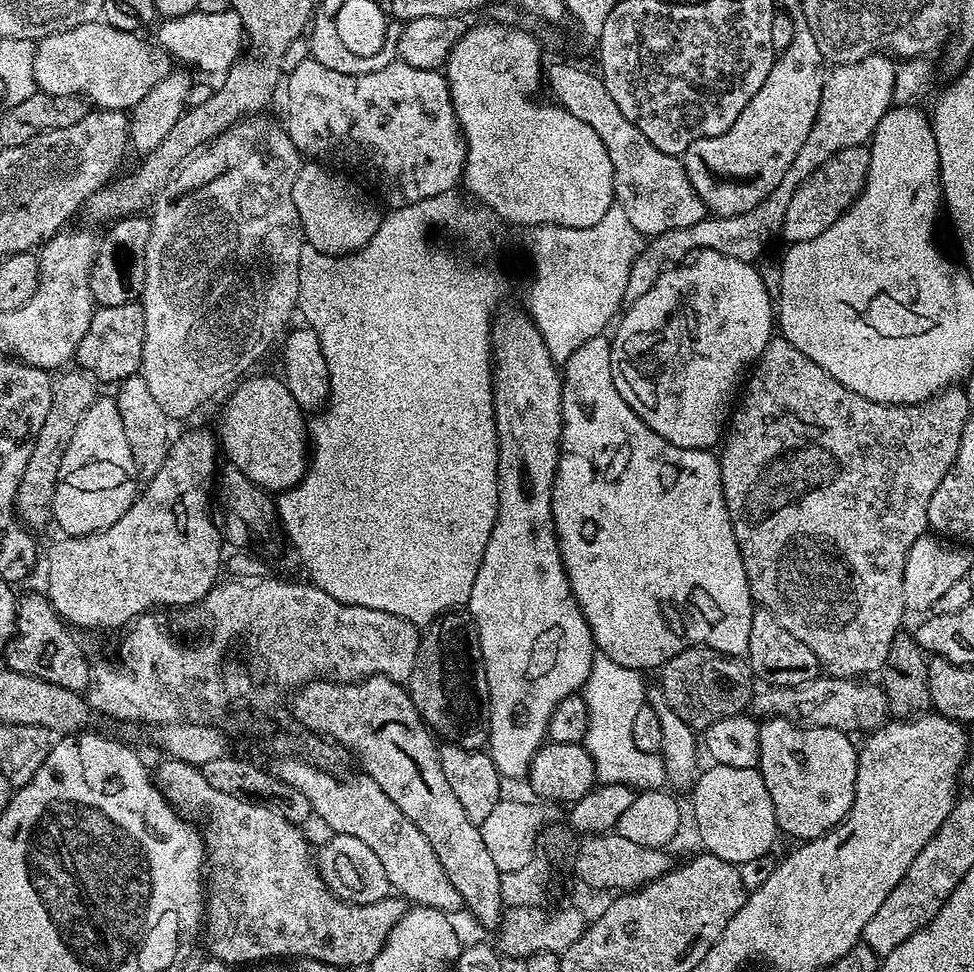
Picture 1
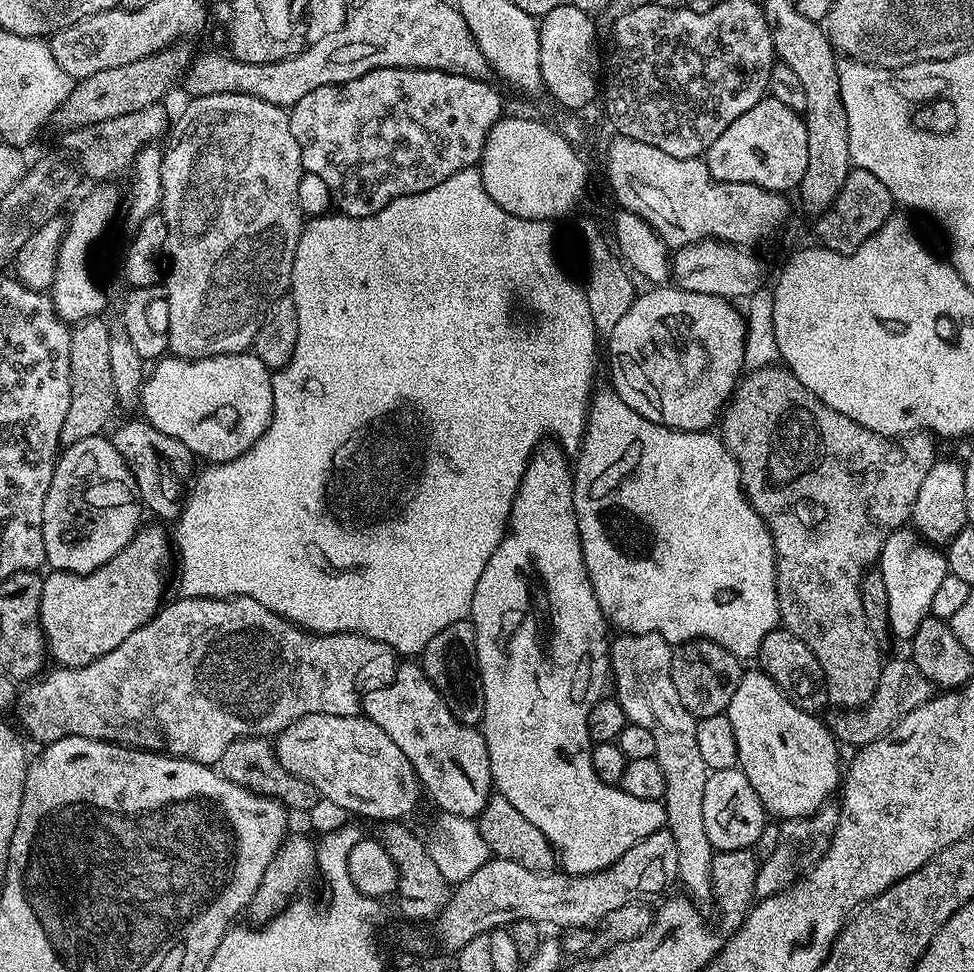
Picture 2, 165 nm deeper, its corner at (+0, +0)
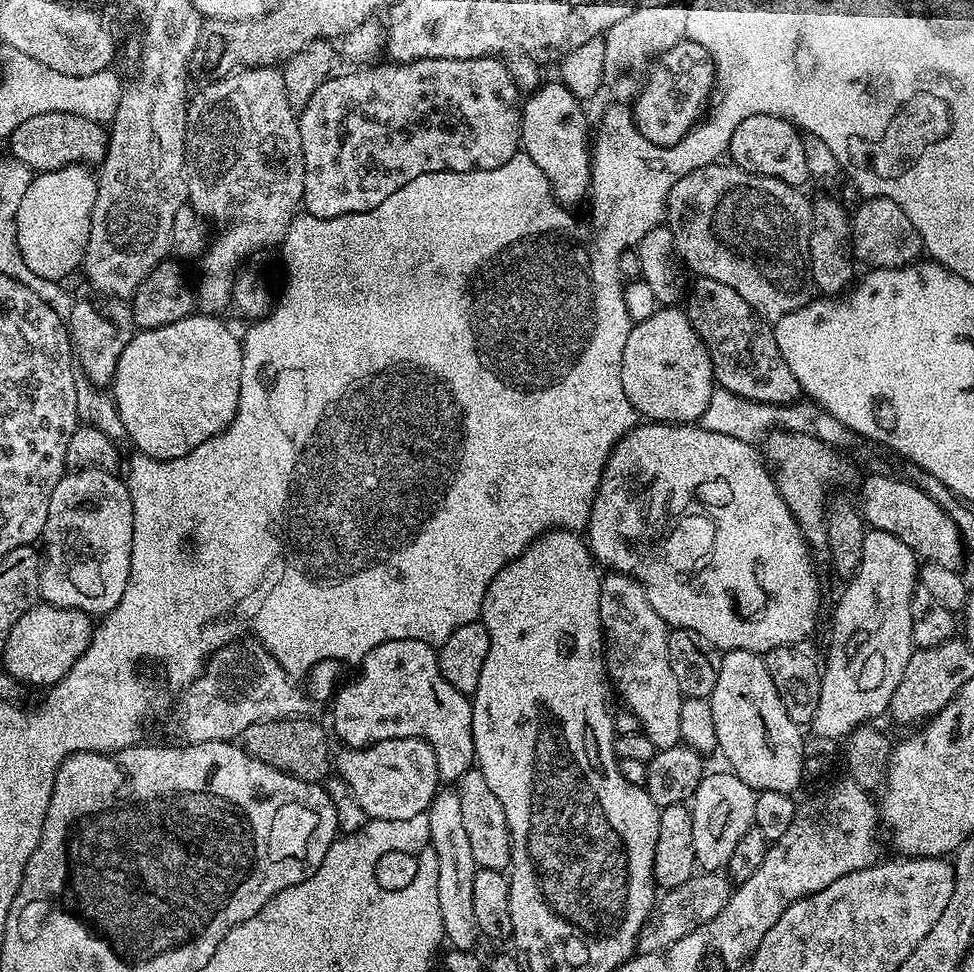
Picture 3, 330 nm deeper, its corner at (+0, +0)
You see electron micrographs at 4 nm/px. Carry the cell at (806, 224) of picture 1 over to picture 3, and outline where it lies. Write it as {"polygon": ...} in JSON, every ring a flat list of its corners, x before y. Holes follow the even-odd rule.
{"polygon":[[873,196,863,201,857,212,851,213,852,222,852,255,861,265,874,268,904,268,915,264,922,256,922,241,914,230,910,218,898,202,881,196]]}

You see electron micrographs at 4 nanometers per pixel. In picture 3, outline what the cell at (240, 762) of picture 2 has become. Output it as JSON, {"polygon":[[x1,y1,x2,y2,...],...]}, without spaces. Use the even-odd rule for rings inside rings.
{"polygon":[[264,720,260,724,252,724,238,737,244,751,254,758,266,762,275,768,281,768,291,776,297,776,310,784,327,781,330,776,330,752,324,741,324,728,316,720]]}

